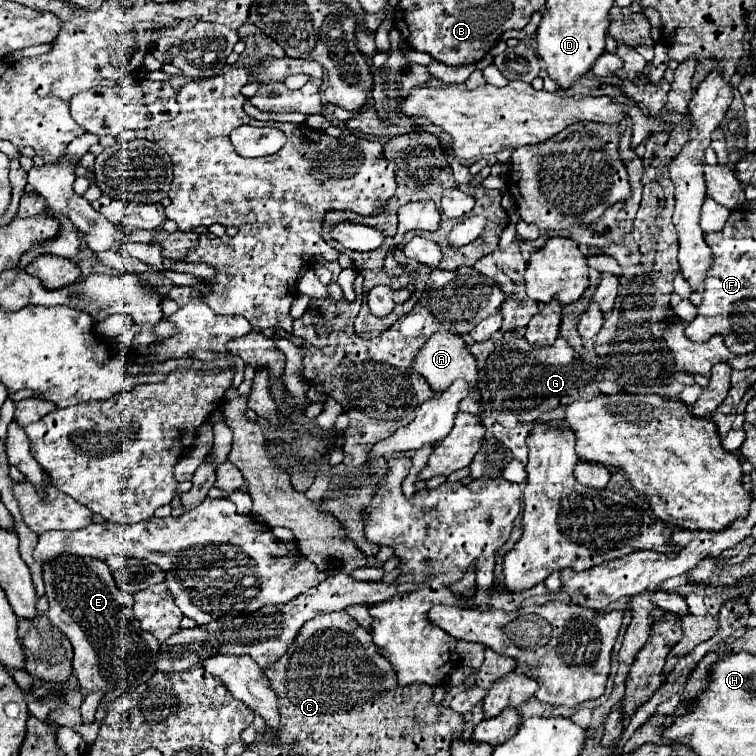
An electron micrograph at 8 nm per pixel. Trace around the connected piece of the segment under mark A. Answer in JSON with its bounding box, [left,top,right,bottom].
[413,332,481,416]

